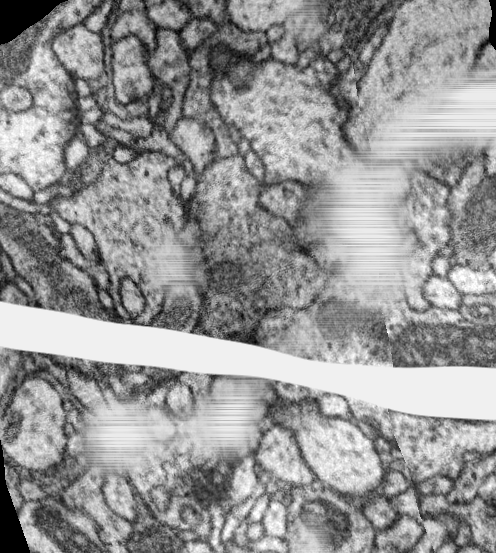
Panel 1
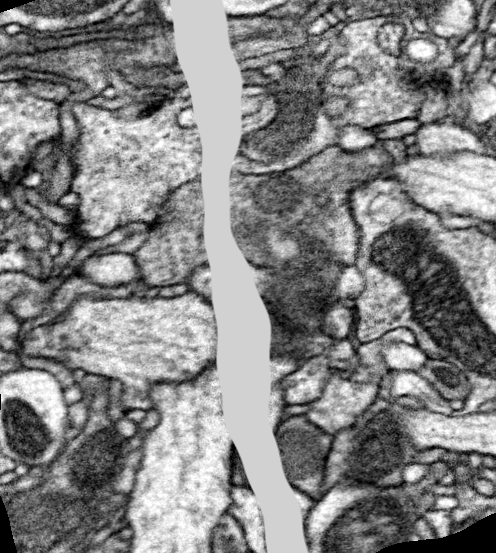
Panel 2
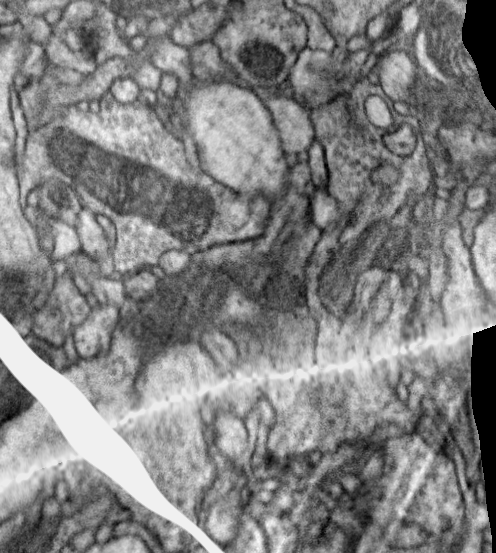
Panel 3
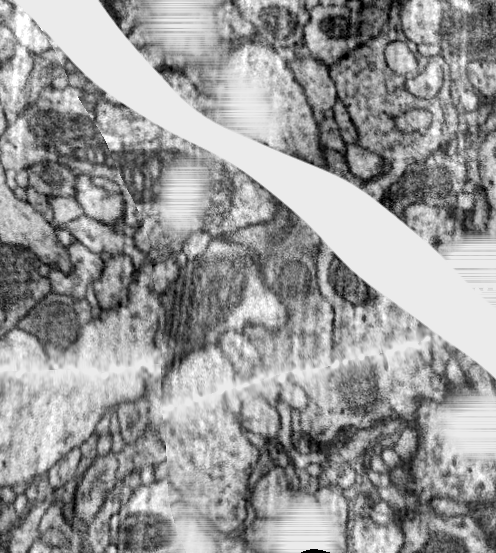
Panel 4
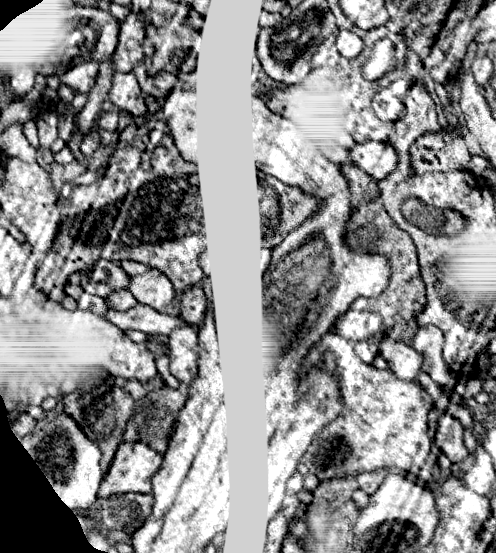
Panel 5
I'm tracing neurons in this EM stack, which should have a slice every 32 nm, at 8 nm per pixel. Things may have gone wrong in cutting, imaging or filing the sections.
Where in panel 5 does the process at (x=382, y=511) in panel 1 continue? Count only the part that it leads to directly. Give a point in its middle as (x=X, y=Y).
(x=161, y=84)

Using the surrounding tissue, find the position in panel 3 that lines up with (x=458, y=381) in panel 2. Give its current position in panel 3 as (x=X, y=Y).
(x=52, y=186)

